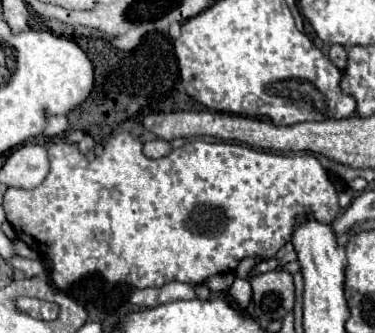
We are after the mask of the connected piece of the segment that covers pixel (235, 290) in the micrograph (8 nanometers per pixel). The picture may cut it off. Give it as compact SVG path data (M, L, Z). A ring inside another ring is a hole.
M235 278L235 283L231 285L229 293L239 307L247 307L251 299L251 285L247 279Z

